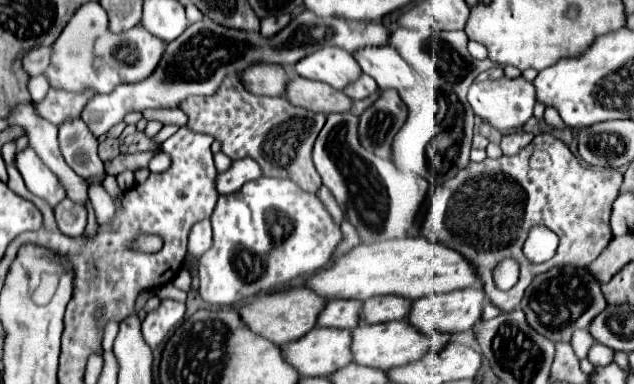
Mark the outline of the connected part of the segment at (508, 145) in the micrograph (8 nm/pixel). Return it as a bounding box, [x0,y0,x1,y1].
[501,132,533,156]

